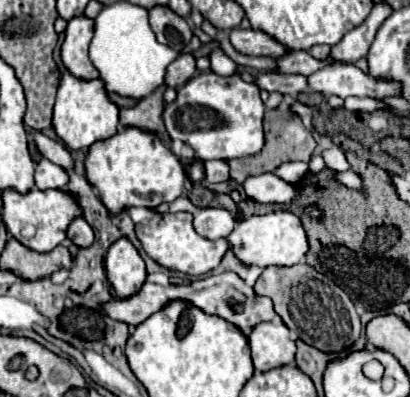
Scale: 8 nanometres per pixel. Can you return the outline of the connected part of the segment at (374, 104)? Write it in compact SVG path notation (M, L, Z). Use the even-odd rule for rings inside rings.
M350 96L344 100L344 108L352 112L374 112L374 110L382 110L384 104L380 100L372 100L372 98Z

